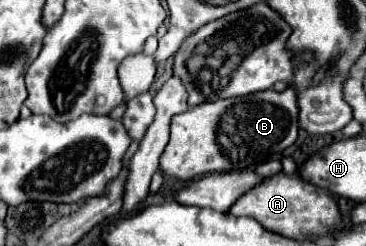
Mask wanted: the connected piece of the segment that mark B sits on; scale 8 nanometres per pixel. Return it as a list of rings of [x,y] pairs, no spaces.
[[[287,87],[283,93],[269,89],[243,99],[227,99],[191,107],[173,117],[171,139],[161,157],[159,169],[163,175],[175,177],[177,181],[193,181],[209,173],[227,173],[259,165],[297,141],[297,113],[297,91],[293,87]]]

